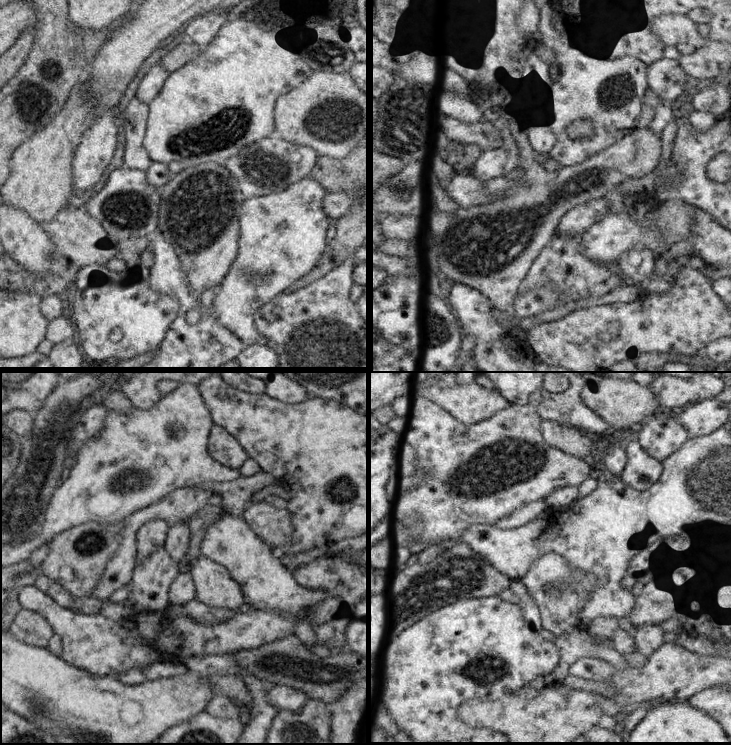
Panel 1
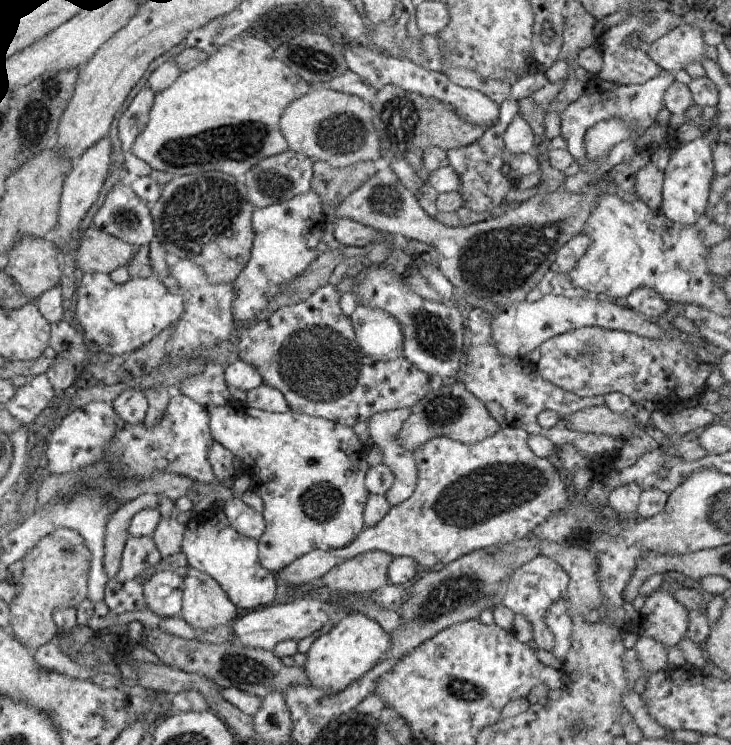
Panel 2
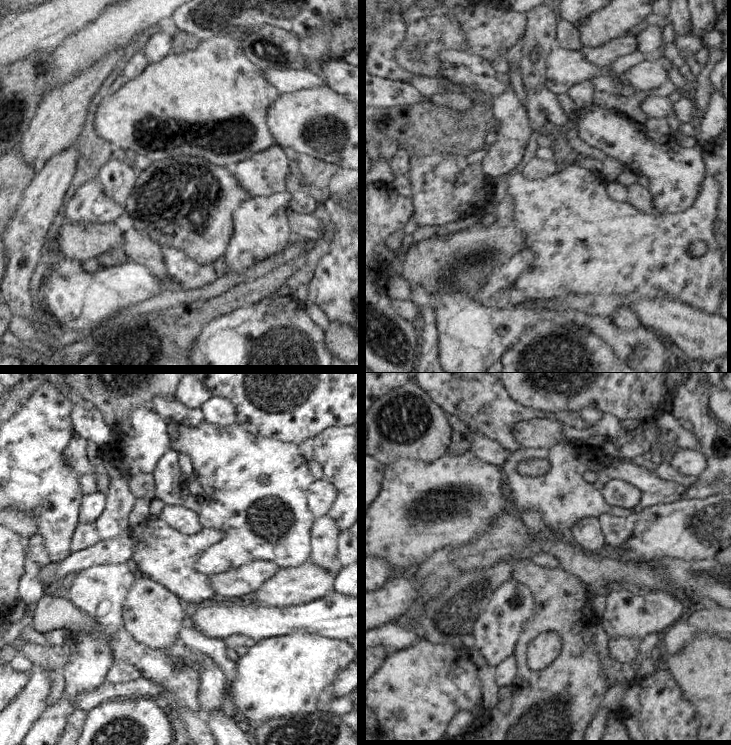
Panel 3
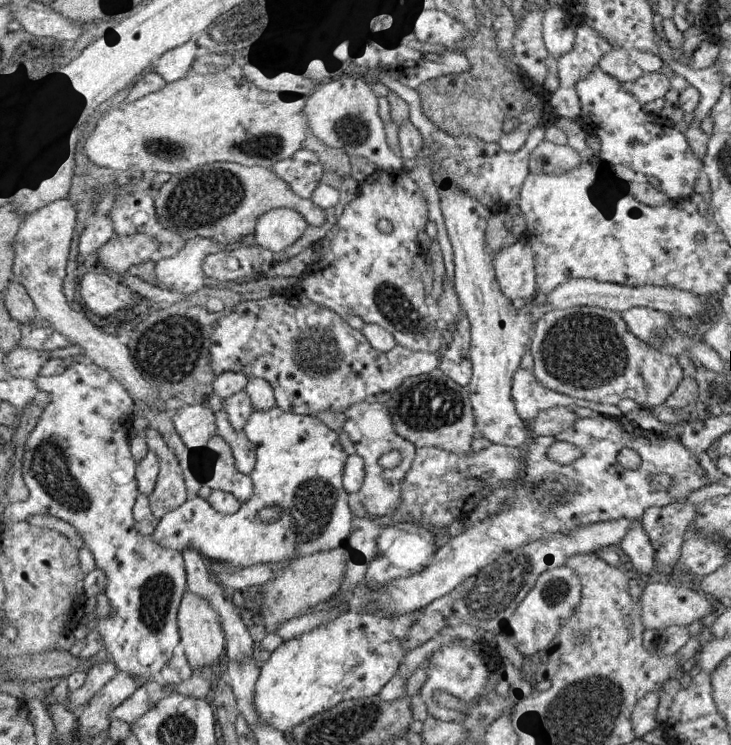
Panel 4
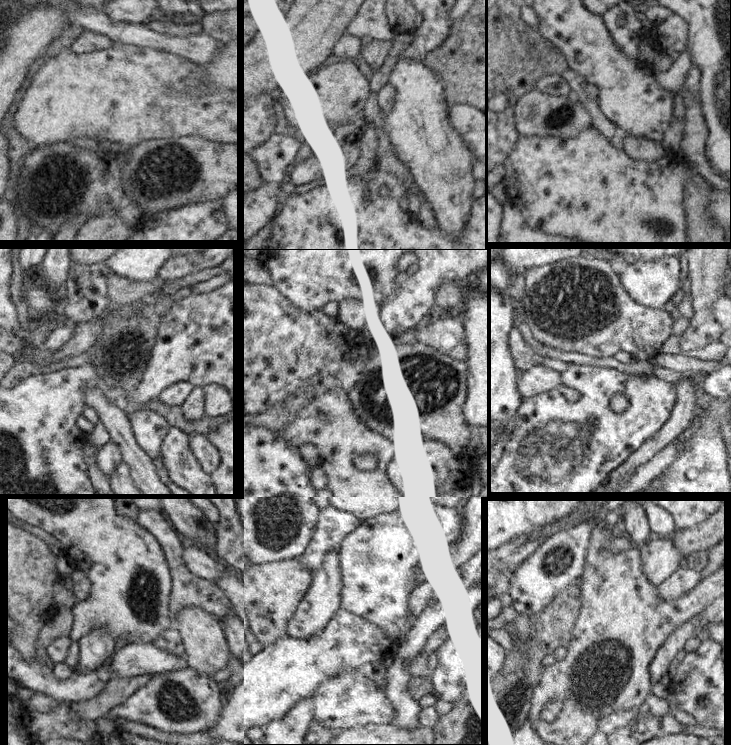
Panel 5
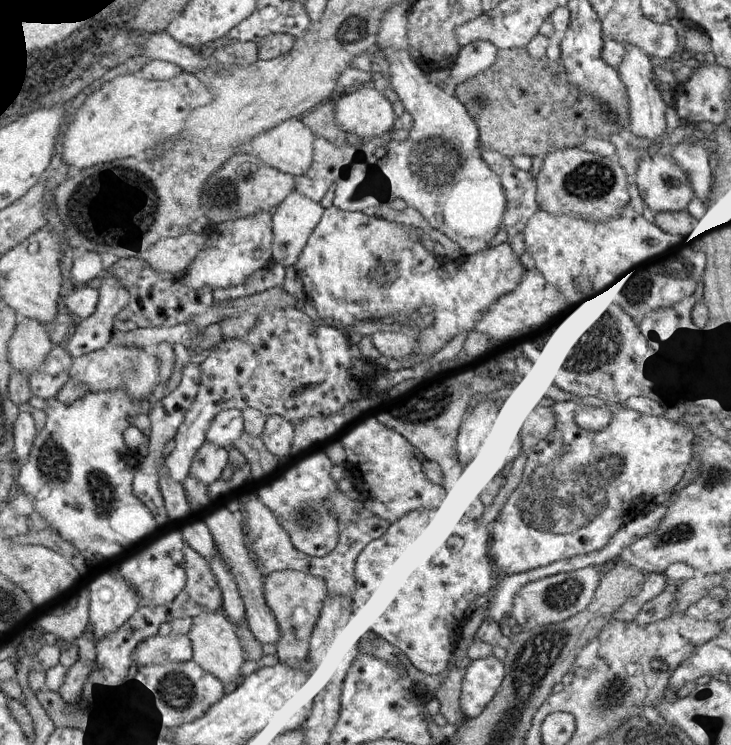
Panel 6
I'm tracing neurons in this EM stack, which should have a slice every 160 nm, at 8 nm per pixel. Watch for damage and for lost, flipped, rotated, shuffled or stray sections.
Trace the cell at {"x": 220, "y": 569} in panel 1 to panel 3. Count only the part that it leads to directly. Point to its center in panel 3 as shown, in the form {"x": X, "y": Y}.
{"x": 152, "y": 613}

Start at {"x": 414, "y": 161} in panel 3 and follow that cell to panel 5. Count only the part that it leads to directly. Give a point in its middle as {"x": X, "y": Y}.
{"x": 495, "y": 134}

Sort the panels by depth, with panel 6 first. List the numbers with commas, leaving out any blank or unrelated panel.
6, 5, 4, 3, 2, 1

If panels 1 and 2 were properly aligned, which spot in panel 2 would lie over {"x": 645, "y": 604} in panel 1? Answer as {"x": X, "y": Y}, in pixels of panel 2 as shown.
{"x": 640, "y": 629}

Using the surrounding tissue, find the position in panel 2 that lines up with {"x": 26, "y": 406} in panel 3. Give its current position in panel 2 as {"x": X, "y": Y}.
{"x": 77, "y": 411}

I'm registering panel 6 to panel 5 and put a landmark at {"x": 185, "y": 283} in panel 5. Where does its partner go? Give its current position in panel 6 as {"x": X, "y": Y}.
{"x": 237, "y": 307}

